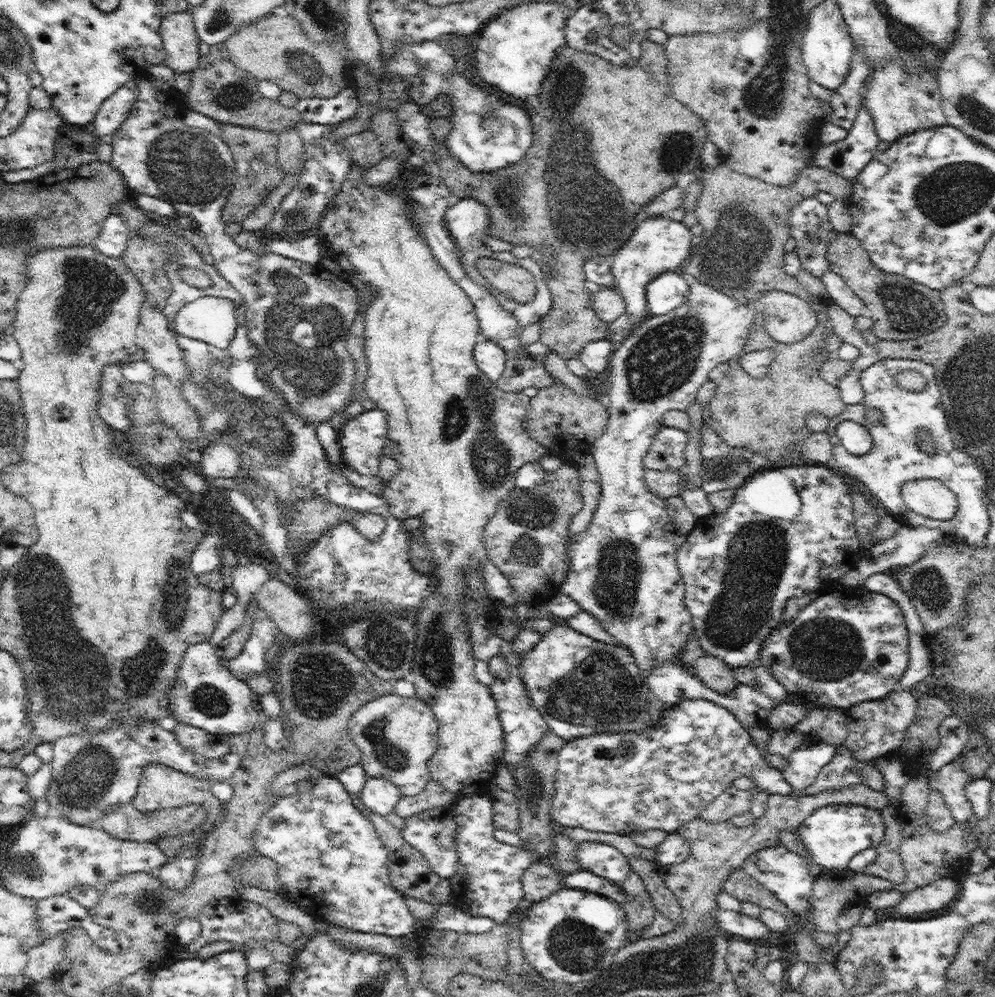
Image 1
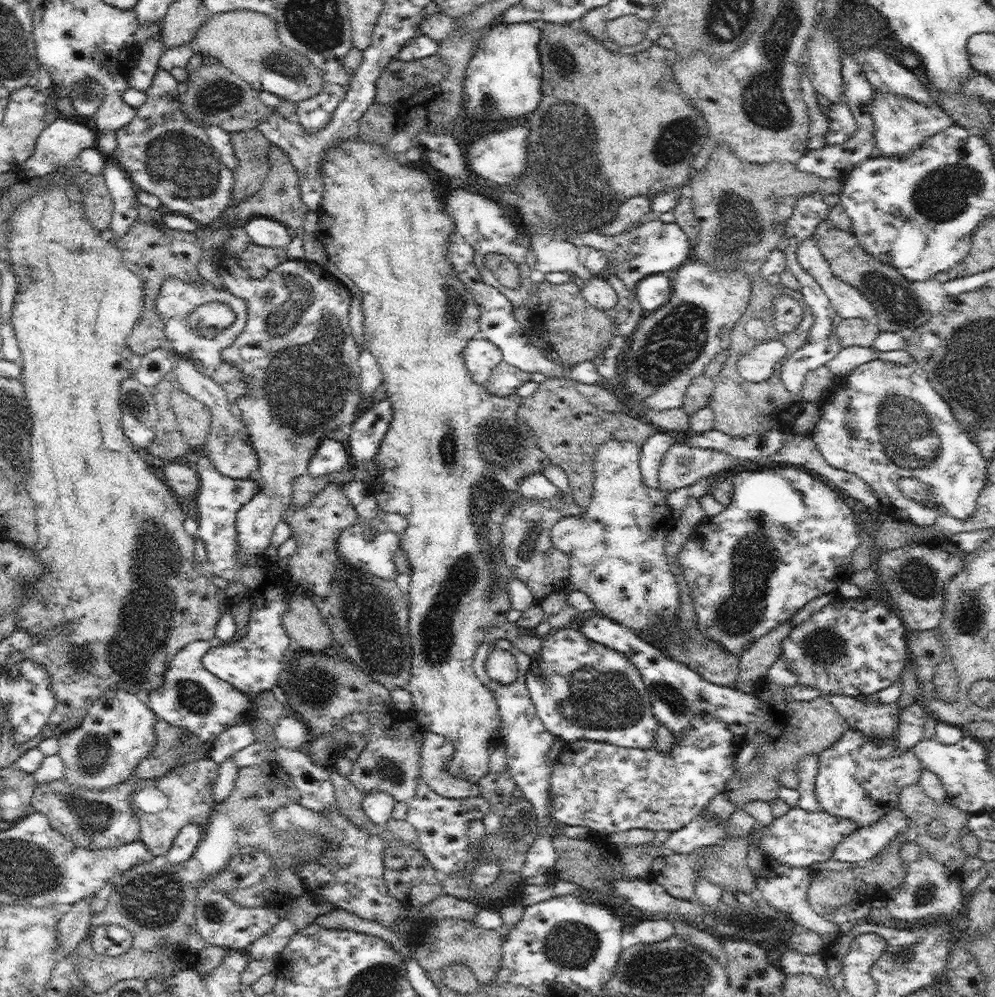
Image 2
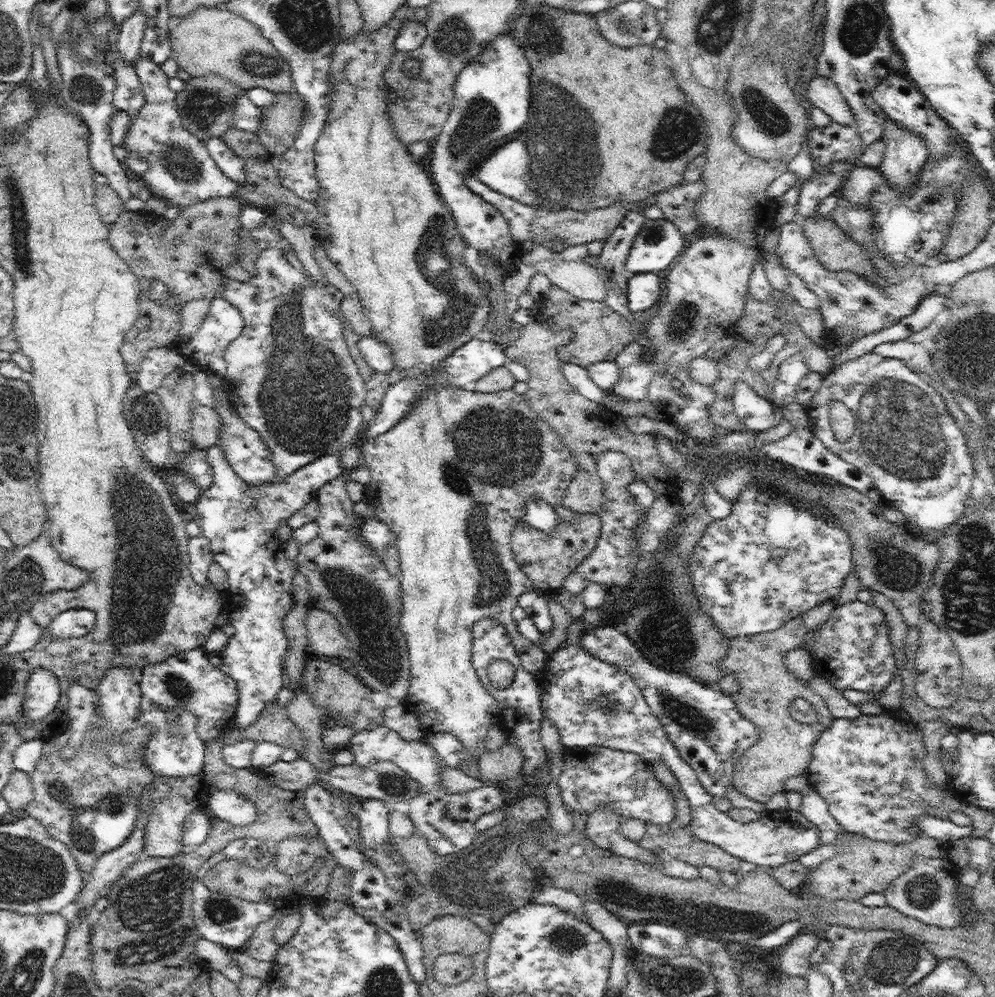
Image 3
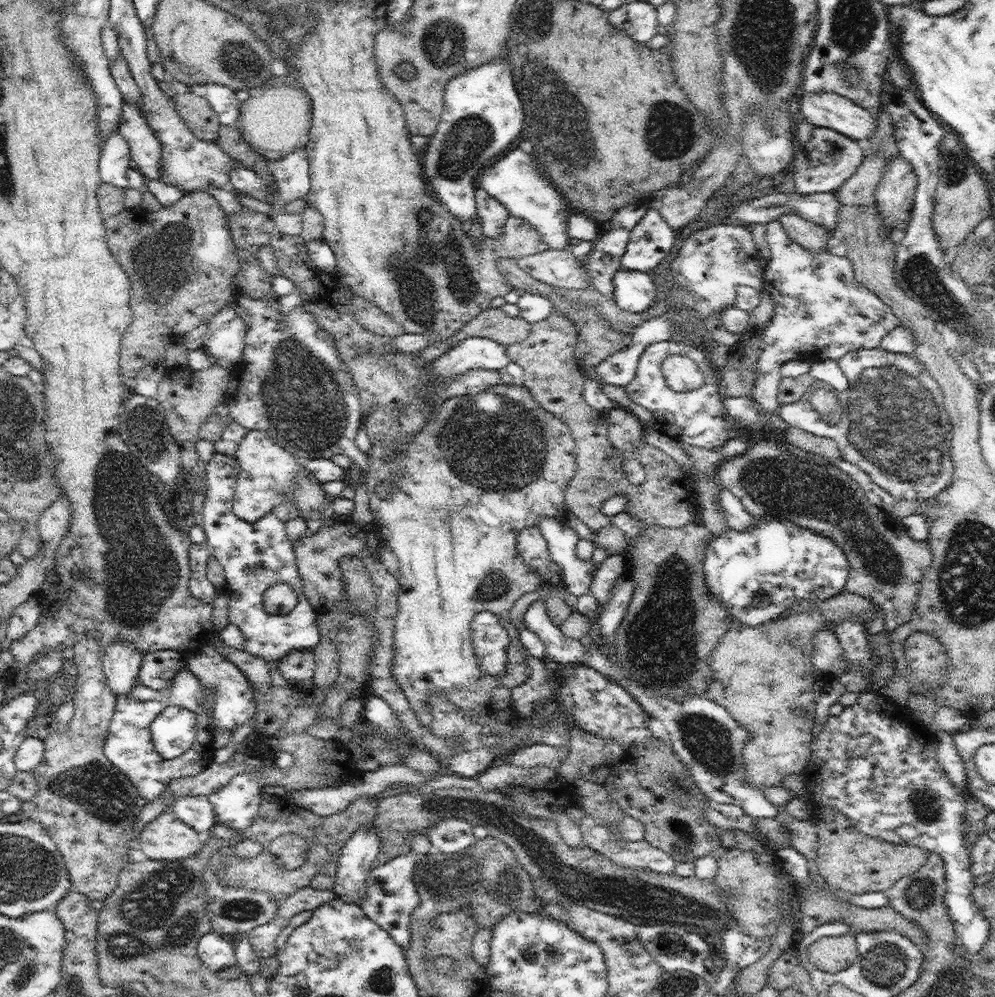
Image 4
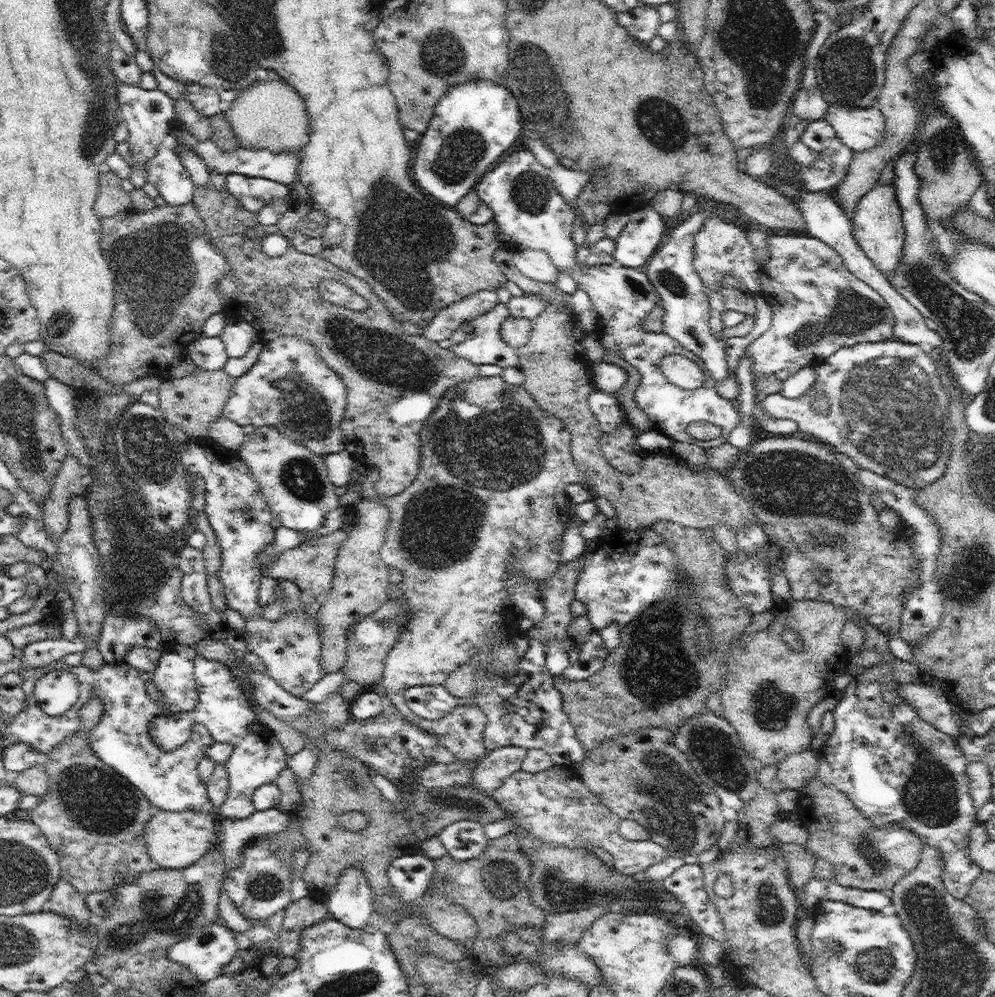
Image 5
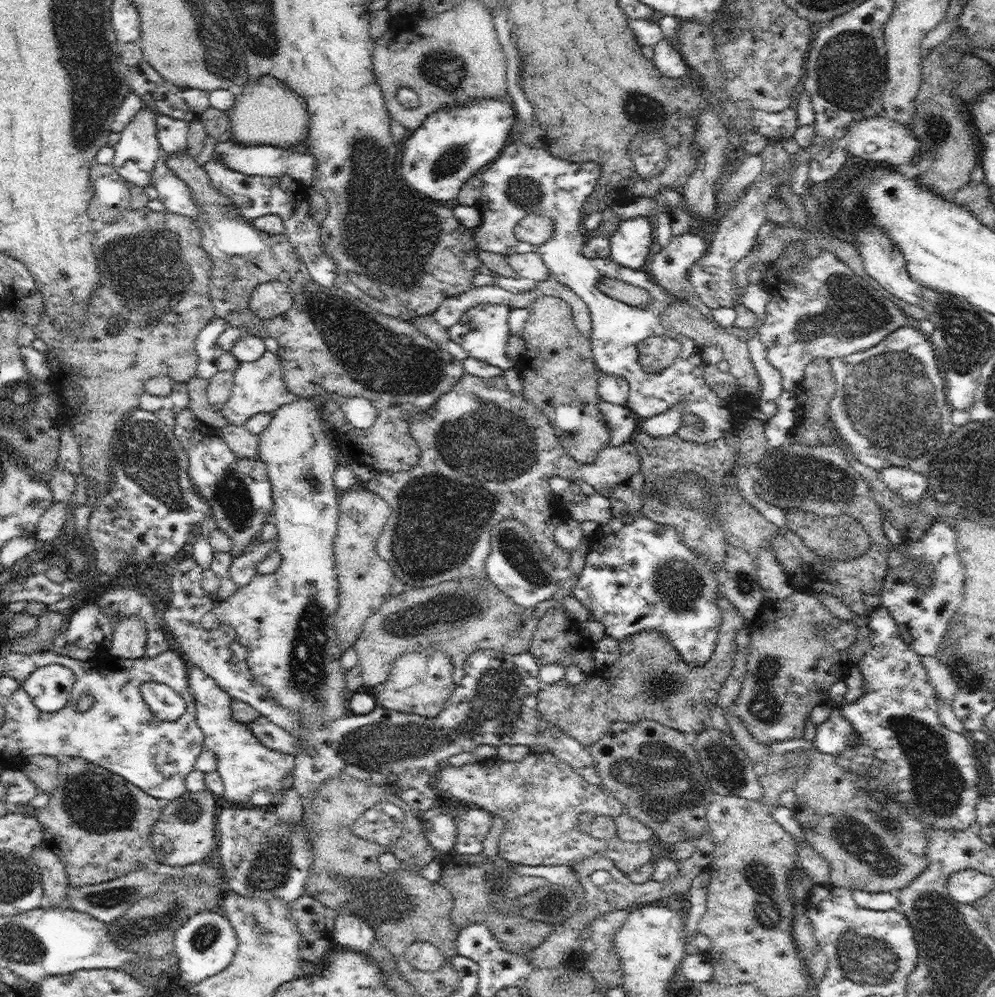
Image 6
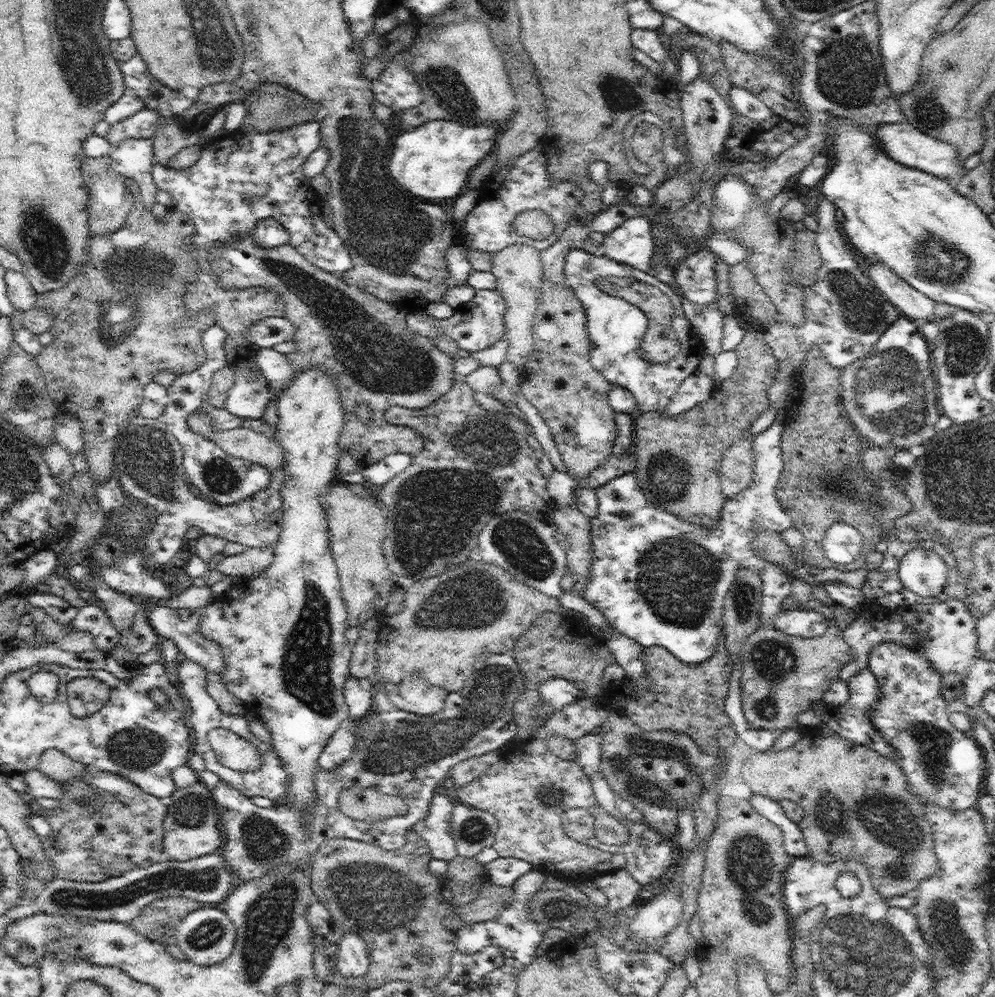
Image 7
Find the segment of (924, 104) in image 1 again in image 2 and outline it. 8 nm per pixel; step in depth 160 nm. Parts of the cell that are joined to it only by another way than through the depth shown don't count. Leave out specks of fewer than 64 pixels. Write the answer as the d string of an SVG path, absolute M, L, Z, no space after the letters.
M875 93L872 101L871 115L875 124L874 138L882 155L887 157L903 157L926 142L928 137L936 136L941 130L955 124L936 103L924 106L908 97L894 93Z

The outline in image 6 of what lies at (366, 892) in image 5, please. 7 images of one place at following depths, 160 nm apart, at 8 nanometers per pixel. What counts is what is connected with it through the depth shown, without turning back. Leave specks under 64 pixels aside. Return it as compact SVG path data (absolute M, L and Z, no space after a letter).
M346 908L336 913L333 943L357 953L368 953L376 940L375 932L367 921L356 915Z

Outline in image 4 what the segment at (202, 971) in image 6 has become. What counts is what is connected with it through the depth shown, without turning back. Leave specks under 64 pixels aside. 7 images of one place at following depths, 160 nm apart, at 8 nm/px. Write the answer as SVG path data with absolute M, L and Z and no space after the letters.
M210 931L198 941L197 953L202 962L216 973L237 963L235 946L236 940Z

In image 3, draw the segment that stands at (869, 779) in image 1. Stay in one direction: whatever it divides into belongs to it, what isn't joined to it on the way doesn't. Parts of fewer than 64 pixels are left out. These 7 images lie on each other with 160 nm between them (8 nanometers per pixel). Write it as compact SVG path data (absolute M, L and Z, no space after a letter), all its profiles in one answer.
M812 677L808 680L807 685L826 701L827 707L835 718L854 719L862 714L858 705L852 704L847 698L844 698L843 694L839 693L839 690L827 679Z

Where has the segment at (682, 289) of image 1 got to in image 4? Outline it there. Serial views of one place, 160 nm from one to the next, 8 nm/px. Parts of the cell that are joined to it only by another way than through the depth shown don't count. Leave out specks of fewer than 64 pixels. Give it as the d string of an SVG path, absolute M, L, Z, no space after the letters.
M624 269L615 272L615 304L624 310L644 312L655 302L656 284L645 271Z

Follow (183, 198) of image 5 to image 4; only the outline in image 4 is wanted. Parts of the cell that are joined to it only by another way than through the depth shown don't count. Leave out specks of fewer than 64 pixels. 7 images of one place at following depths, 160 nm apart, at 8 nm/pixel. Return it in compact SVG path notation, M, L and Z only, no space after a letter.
M128 99L123 103L123 113L121 117L124 119L117 131L120 136L126 140L130 149L130 158L136 162L136 169L148 180L160 180L161 171L161 144L153 130L148 126L145 116L141 115L136 105L129 105Z

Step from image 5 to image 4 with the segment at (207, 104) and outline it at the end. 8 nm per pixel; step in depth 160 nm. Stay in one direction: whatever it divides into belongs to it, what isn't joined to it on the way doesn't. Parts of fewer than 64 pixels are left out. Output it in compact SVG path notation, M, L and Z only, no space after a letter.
M214 82L212 84L193 84L190 90L209 102L222 124L236 125L241 113L241 100L237 91Z

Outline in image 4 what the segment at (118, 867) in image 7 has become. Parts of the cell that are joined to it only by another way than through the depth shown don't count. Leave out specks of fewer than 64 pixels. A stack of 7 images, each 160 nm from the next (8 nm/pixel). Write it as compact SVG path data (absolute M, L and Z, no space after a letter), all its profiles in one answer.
M87 632L73 647L73 661L78 673L73 694L75 713L67 726L66 735L46 736L43 740L44 754L40 764L33 770L38 792L32 800L23 802L21 809L28 818L40 822L51 836L64 860L71 886L89 901L103 901L116 889L120 870L130 864L130 844L136 840L133 833L136 817L148 801L140 796L133 782L104 754L108 729L115 716L116 696L106 682L98 639Z

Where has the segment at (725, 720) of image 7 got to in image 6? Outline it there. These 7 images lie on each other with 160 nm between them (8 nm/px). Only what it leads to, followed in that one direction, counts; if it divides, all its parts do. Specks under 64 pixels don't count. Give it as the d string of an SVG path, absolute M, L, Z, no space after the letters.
M721 592L717 596L717 605L721 612L720 632L712 657L706 664L691 667L682 660L676 647L666 635L655 630L640 631L619 641L620 658L608 670L595 671L587 677L586 682L583 681L580 684L571 684L564 678L560 682L542 686L539 692L538 708L545 721L552 723L580 744L588 747L598 742L617 720L637 723L650 719L679 730L693 744L698 734L710 727L711 708L716 705L718 692L722 690L726 678L730 676L735 662L738 630L747 626L744 615Z

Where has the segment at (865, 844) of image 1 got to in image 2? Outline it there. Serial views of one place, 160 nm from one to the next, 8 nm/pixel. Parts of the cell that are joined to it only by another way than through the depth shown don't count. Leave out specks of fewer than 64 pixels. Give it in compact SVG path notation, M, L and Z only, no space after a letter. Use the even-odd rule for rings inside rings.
M792 807L784 816L775 818L769 827L755 827L749 835L749 843L756 844L763 850L765 858L776 860L780 866L790 868L810 867L813 864L831 860L834 849L845 836L856 832L859 826L848 817L837 817L824 811L812 812ZM758 829L761 833L754 834ZM754 838L754 841L752 839Z

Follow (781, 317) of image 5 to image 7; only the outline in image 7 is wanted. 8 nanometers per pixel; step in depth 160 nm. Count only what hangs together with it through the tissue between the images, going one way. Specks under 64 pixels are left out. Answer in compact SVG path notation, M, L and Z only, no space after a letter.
M825 197L814 198L813 201L817 205L816 209L813 209L819 226L815 232L815 243L821 254L821 265L817 272L817 283L809 286L805 292L804 320L801 325L794 326L786 320L779 319L763 330L765 341L773 355L779 360L778 376L781 378L791 379L794 376L793 371L798 371L802 367L802 363L809 353L809 348L813 345L817 345L824 353L827 362L834 368L842 370L844 367L854 364L856 360L861 360L875 350L881 334L901 316L897 308L889 303L880 290L870 282L869 277L864 276L864 272L858 269L858 263L846 248L846 243L842 241L840 230L838 230L840 223L834 217L837 209L835 204Z

